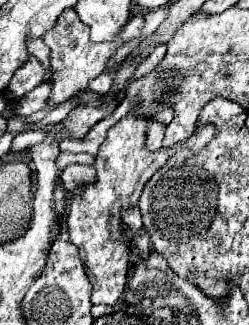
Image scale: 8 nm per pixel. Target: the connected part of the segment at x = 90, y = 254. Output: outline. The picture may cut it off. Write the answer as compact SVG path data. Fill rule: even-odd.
M128 114L108 130L104 144L98 148L98 154L94 158L96 182L82 184L82 188L78 188L78 192L74 194L68 206L66 224L68 224L70 242L78 246L80 260L96 278L90 280L92 304L110 304L110 306L116 304L126 286L130 250L120 228L122 222L120 208L128 204L138 204L142 186L150 180L150 176L158 168L162 168L176 154L177 150L187 148L192 152L198 152L214 138L216 132L214 124L204 124L198 126L190 138L173 147L163 147L162 150L152 152L146 148L146 130L150 120L152 118L142 114Z

